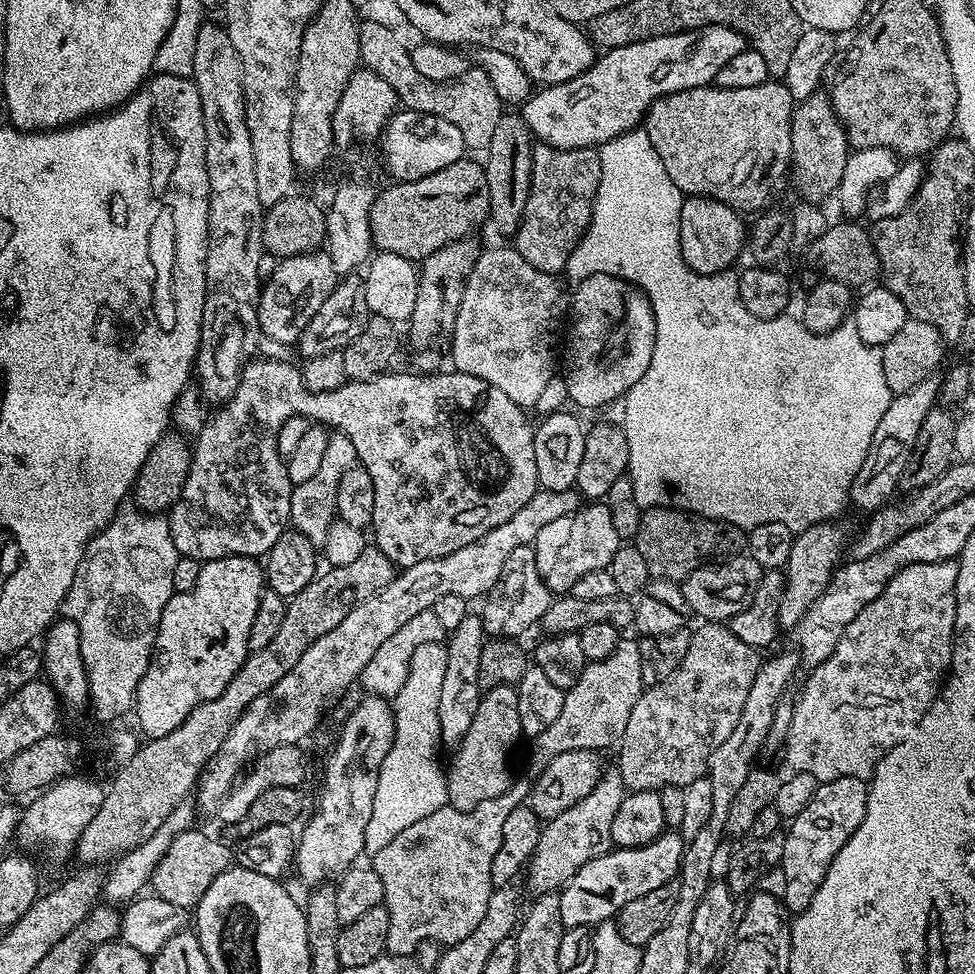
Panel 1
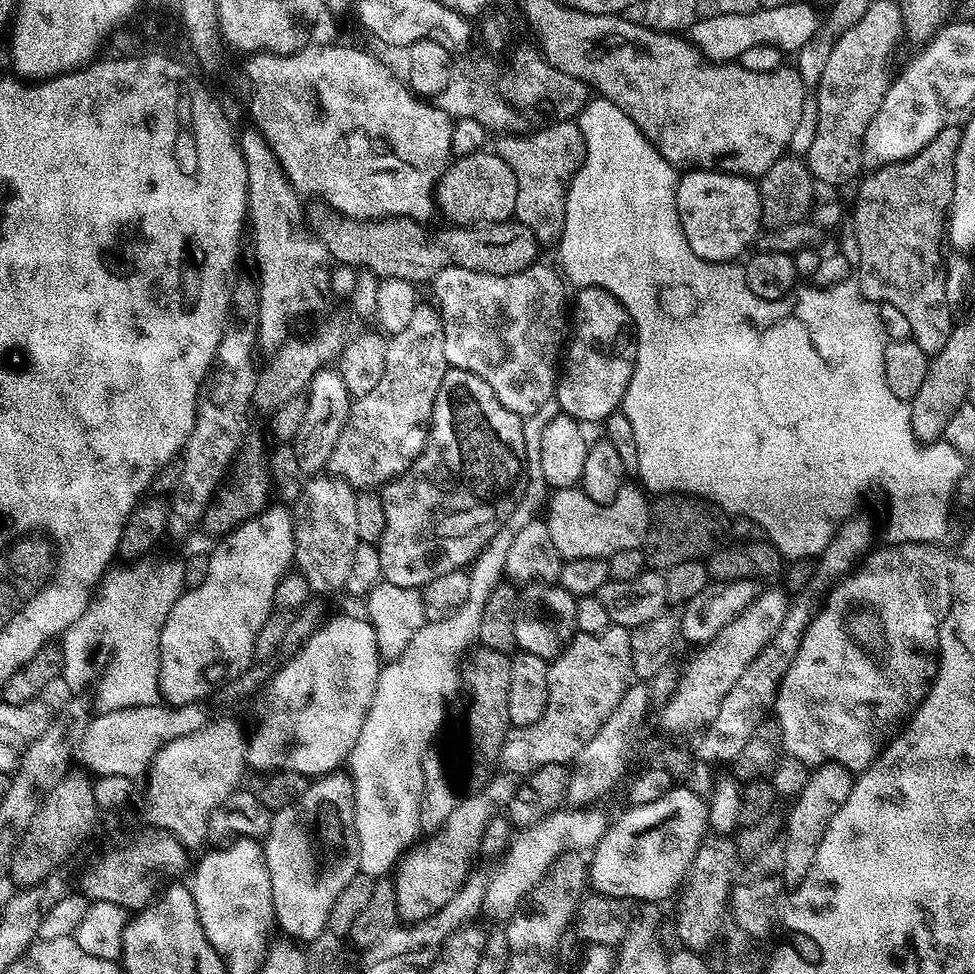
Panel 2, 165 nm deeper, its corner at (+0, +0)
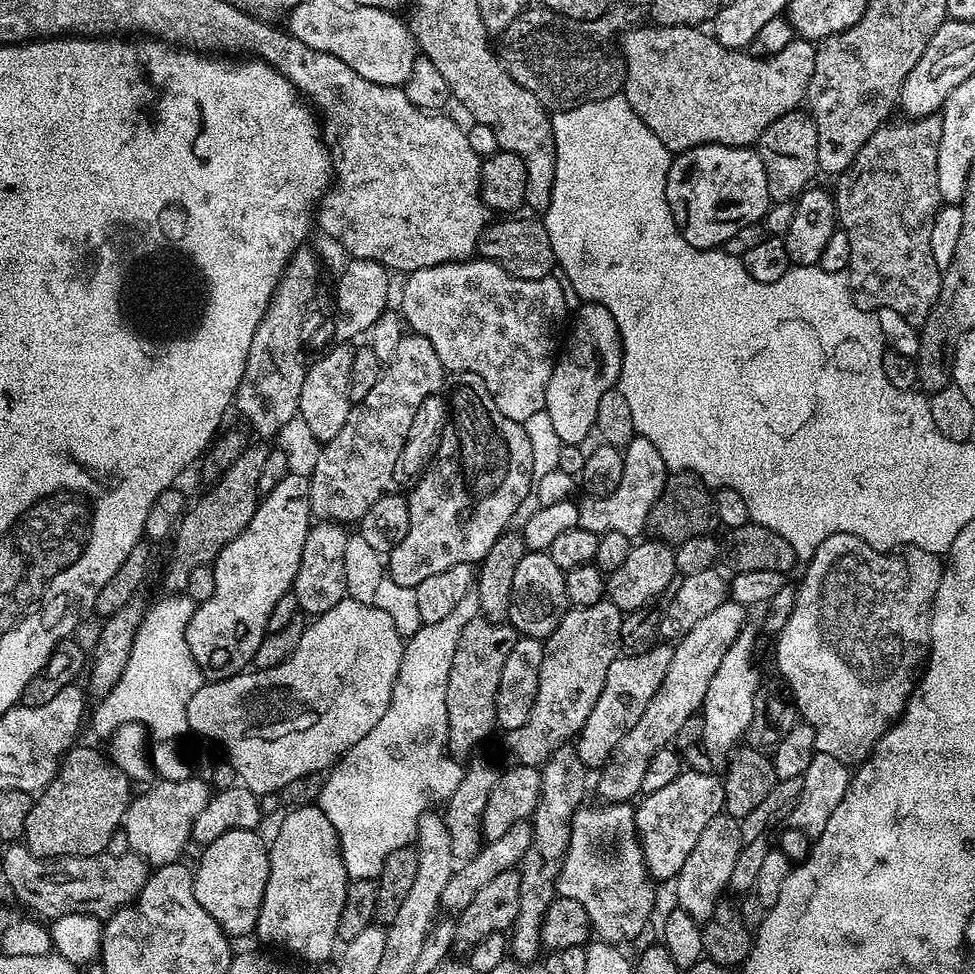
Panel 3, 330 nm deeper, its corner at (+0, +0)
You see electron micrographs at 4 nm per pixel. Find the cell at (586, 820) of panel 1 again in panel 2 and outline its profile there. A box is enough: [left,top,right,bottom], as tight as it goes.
[566,682,649,809]

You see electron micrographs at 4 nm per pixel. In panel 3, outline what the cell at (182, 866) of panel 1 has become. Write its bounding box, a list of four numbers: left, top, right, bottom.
[2,842,150,920]

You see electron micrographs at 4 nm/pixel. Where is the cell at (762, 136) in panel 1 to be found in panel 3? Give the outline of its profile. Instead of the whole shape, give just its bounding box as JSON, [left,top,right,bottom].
[618,26,816,154]

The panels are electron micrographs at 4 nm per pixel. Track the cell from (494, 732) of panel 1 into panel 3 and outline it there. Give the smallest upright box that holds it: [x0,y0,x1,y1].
[446,616,518,758]

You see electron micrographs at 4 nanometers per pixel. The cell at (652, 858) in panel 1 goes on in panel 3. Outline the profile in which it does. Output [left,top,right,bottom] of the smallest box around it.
[635,770,724,882]

